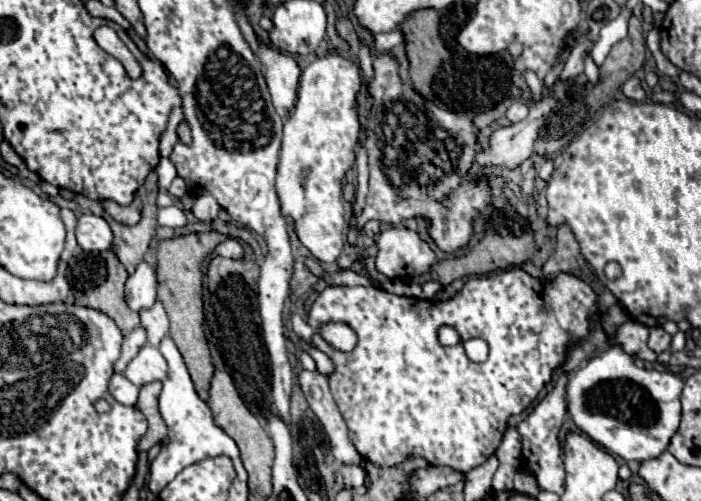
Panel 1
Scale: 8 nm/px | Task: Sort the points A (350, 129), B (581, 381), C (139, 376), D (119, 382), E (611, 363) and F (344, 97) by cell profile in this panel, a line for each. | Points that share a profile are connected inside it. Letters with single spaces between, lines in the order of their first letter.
A F
B E
C
D

